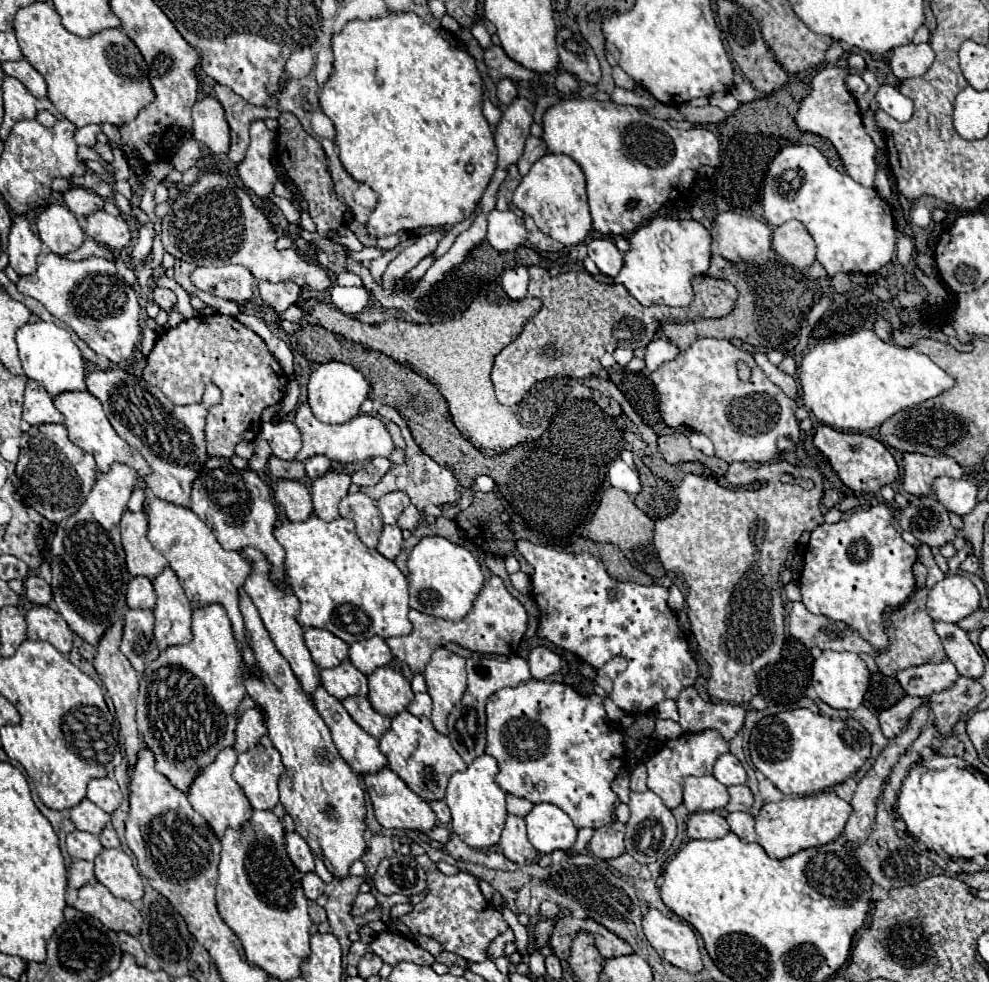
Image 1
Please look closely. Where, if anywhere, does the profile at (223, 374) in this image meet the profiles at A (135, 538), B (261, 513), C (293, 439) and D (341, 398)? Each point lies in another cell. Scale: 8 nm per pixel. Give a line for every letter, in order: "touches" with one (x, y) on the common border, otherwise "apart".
A: apart
B: touches (219, 457)
C: touches (259, 429)
D: apart

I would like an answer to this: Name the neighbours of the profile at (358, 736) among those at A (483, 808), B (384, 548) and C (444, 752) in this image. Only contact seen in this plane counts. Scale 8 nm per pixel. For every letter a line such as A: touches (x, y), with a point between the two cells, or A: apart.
A: apart
B: apart
C: touches (382, 753)

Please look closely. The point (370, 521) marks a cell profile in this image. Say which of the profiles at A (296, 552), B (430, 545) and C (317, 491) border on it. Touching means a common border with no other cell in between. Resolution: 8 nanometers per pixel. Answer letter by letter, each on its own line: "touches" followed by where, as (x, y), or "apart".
A: touches (356, 533)
B: apart
C: touches (339, 503)

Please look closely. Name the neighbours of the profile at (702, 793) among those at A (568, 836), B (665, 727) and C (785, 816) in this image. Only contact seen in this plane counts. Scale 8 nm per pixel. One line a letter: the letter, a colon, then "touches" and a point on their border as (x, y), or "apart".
A: apart
B: apart
C: apart

